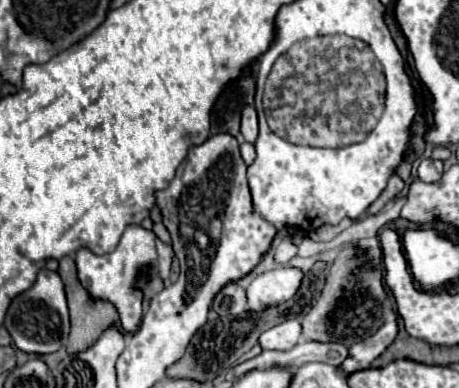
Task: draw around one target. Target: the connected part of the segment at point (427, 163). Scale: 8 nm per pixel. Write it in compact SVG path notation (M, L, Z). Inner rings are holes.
M422 159L418 165L418 177L422 181L438 181L442 177L442 161L438 159Z

